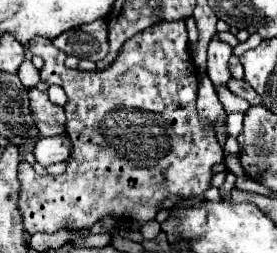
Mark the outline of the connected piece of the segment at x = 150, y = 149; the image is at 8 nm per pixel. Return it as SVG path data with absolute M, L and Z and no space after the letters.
M185 20L161 22L145 32L139 32L123 44L117 60L109 68L95 72L67 68L65 52L57 50L51 40L41 36L31 40L29 50L45 60L41 80L57 84L67 92L65 130L73 144L67 170L59 176L37 174L29 162L19 164L19 208L23 212L23 226L29 234L51 234L61 228L91 228L107 216L143 226L145 222L155 220L161 210L161 202L169 196L197 198L211 188L213 166L223 162L223 150L217 144L215 134L205 128L203 120L199 120L195 106L197 74L189 54Z

